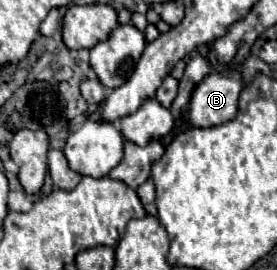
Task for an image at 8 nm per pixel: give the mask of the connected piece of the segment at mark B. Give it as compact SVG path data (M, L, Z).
M238 69L210 73L192 93L190 123L194 127L212 127L232 121L238 113L238 95L244 81Z

